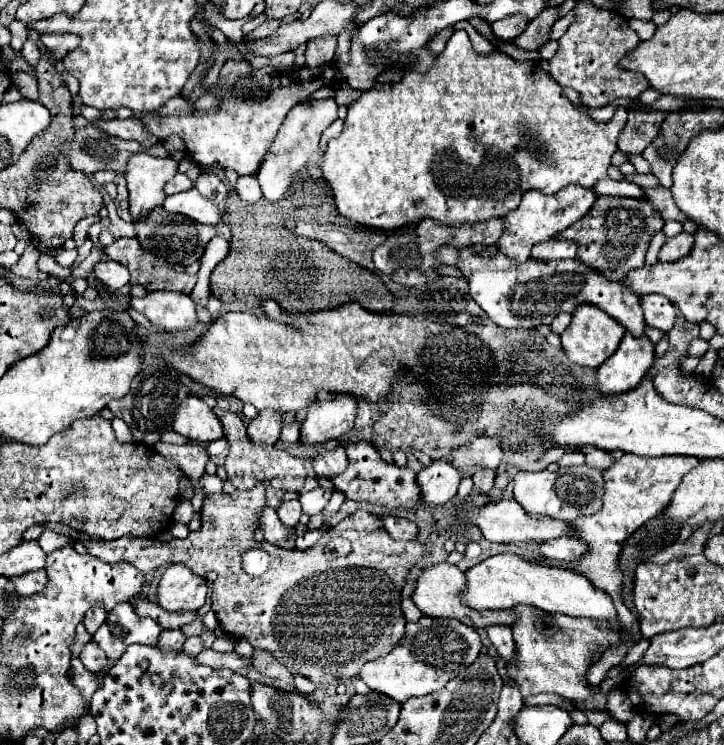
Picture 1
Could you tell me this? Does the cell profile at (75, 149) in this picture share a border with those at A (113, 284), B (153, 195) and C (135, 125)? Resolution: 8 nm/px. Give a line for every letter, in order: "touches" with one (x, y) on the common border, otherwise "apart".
A: apart
B: touches (143, 152)
C: touches (122, 138)

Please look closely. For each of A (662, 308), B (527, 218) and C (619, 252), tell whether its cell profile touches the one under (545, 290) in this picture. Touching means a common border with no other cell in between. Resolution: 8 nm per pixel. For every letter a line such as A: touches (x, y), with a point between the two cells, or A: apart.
A: touches (642, 310)
B: touches (512, 259)
C: touches (596, 271)

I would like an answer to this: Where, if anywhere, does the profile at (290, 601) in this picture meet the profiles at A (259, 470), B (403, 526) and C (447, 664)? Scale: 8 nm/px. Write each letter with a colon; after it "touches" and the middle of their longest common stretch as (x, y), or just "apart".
A: touches (250, 487)
B: touches (388, 533)
C: touches (386, 653)

